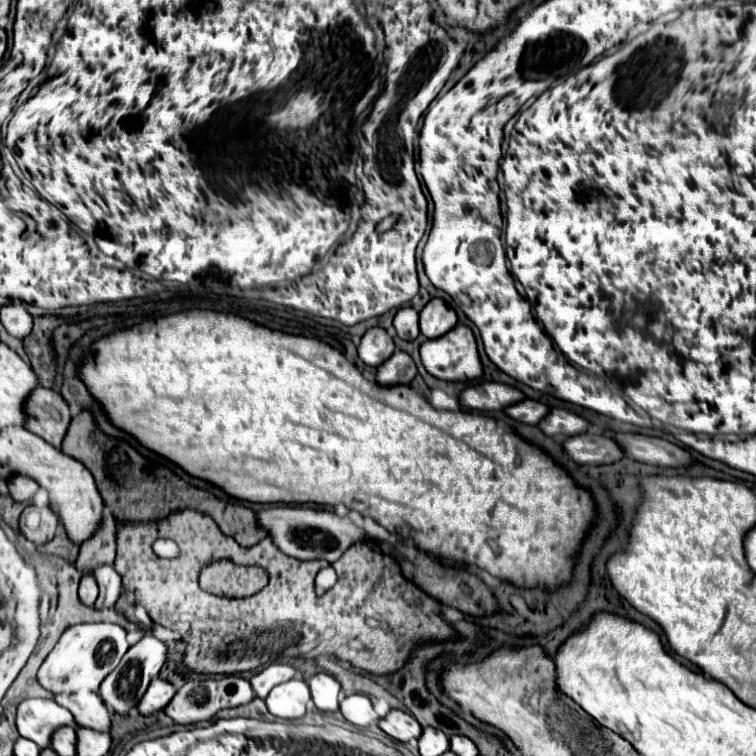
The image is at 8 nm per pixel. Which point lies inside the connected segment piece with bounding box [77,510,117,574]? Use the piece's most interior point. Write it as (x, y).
(101, 548)

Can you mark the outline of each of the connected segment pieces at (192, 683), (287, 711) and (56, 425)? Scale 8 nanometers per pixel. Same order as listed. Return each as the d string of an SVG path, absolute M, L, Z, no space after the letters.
M225 676L221 680L189 680L173 696L169 706L165 708L165 714L171 716L177 724L195 724L201 720L211 720L217 714L217 710L249 704L253 698L255 696L253 696L253 688L249 680L239 678L239 676Z
M293 678L285 684L275 686L271 694L265 698L265 702L269 712L277 718L285 718L285 720L303 718L307 712L307 704L311 702L309 686L301 678Z
M37 388L29 394L29 402L25 402L25 414L29 414L29 422L25 428L55 448L61 448L61 440L71 422L69 406L61 398L61 394L49 388Z

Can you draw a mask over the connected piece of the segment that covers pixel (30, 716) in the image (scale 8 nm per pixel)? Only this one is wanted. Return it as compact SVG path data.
M51 698L23 700L17 708L19 734L33 740L39 748L47 748L51 744L51 734L61 726L75 726L73 716Z

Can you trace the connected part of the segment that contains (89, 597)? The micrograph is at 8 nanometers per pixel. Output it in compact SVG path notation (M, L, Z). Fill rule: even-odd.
M83 576L81 584L79 584L79 598L81 598L81 602L85 602L87 606L93 606L95 600L97 600L97 594L99 594L99 588L97 588L95 578L93 576Z

